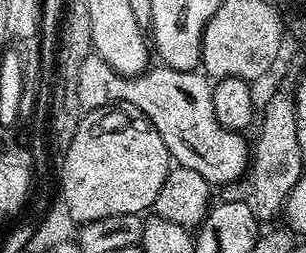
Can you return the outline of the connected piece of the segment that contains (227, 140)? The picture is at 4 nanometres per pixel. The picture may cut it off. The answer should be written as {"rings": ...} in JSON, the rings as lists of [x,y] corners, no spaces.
{"rings":[[[92,53],[86,56],[82,68],[78,73],[78,107],[87,112],[97,110],[103,106],[113,106],[116,102],[129,102],[138,108],[158,128],[158,136],[162,136],[162,144],[166,144],[169,159],[175,165],[191,168],[198,172],[198,176],[205,178],[213,187],[219,188],[235,178],[245,177],[250,166],[250,142],[239,130],[227,130],[218,122],[218,116],[214,116],[214,100],[212,99],[213,83],[203,73],[196,70],[175,70],[163,64],[153,65],[142,74],[136,74],[132,78],[122,76],[102,60],[102,56]]]}

